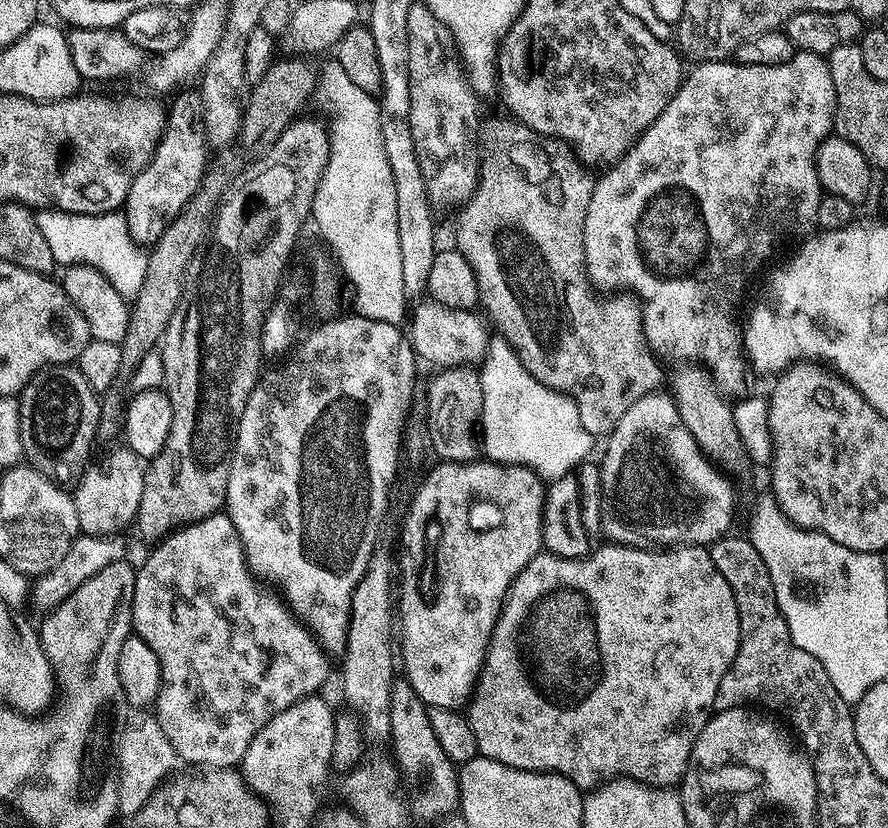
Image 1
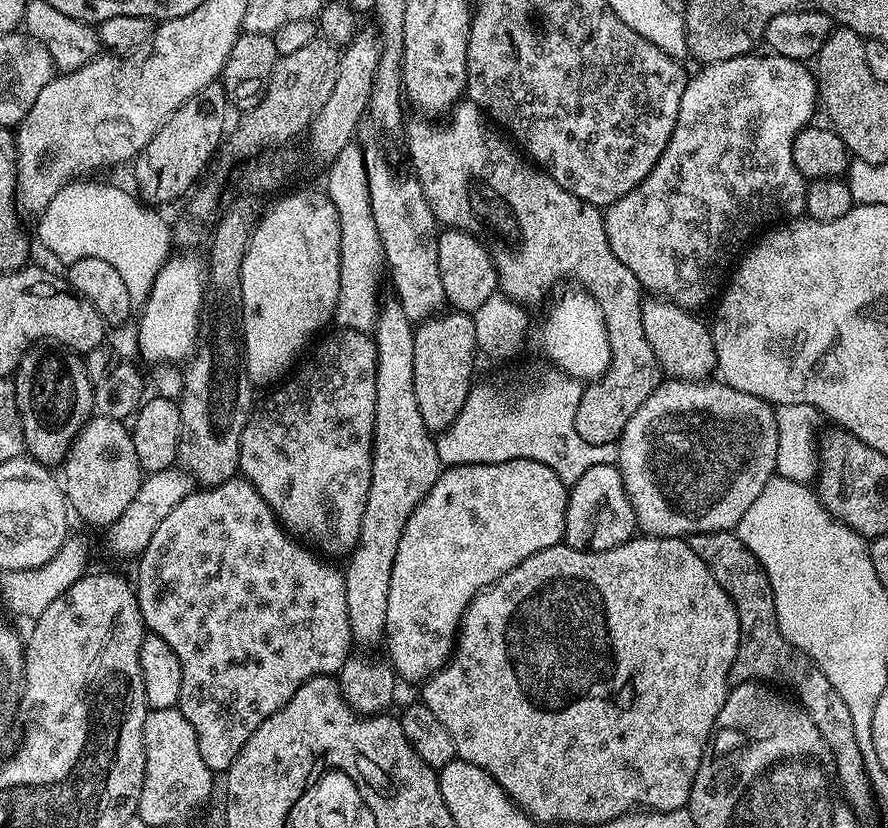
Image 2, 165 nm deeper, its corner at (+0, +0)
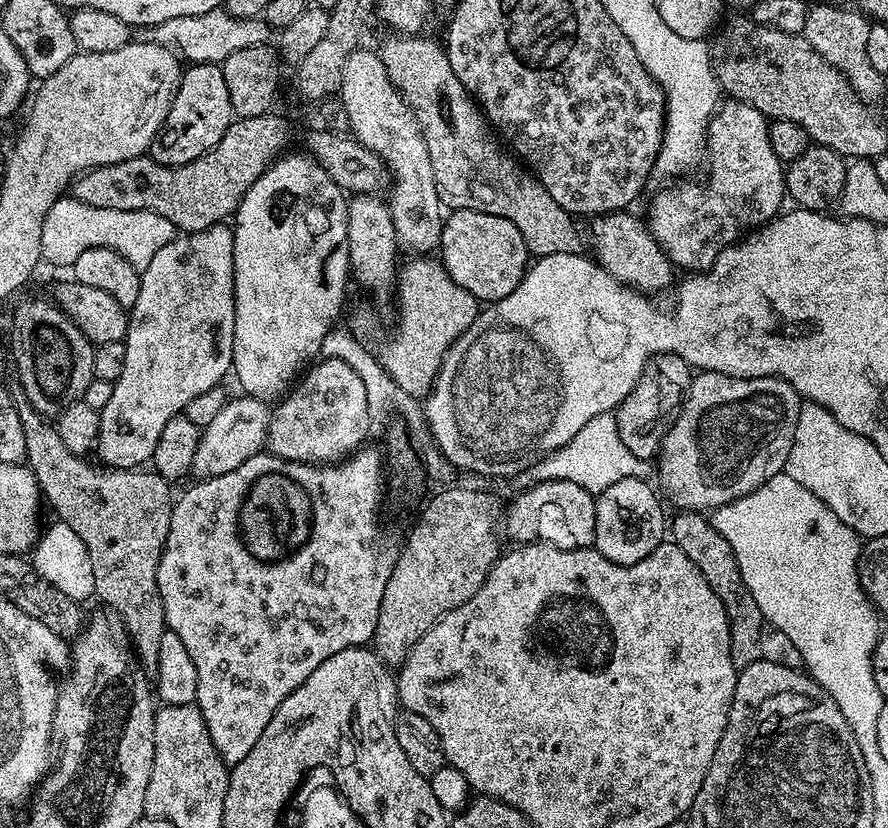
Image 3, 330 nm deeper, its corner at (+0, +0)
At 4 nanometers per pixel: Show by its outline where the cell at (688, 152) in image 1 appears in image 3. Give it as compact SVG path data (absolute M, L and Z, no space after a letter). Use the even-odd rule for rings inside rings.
M725 99L723 103L719 105L716 115L712 117L708 125L708 134L706 137L706 164L709 164L708 181L706 181L705 184L699 184L696 180L688 180L692 178L677 179L675 182L672 182L677 182L677 184L672 184L669 188L662 189L661 192L649 202L648 216L646 215L648 228L654 234L656 241L662 246L662 250L667 254L668 259L672 261L677 269L685 268L683 271L688 274L704 272L710 266L714 266L718 254L722 250L726 250L728 245L735 244L737 240L755 229L763 228L769 220L775 220L776 217L780 215L786 204L786 193L784 190L784 173L786 168L778 158L778 154L774 154L774 146L770 146L770 134L768 133L769 123L769 117L762 115L754 106L750 106L741 100Z

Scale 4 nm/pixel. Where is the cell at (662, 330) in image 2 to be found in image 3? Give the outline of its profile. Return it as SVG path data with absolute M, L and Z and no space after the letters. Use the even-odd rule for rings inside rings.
M628 210L605 212L603 216L597 216L591 221L591 255L596 263L602 265L618 282L627 284L636 292L656 294L652 292L664 292L668 287L671 289L672 272L674 273L672 261L654 238L647 223L641 217L639 220L630 213Z

